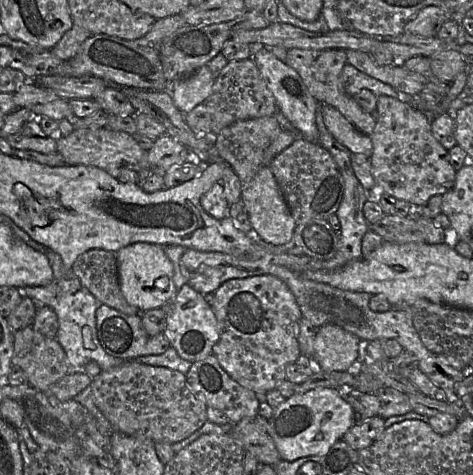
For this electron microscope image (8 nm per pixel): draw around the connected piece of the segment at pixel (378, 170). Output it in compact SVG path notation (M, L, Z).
M385 95L377 98L370 156L375 184L384 193L414 206L425 203L434 195L445 194L454 186L457 171L449 161L448 150L432 134L432 118L398 98Z

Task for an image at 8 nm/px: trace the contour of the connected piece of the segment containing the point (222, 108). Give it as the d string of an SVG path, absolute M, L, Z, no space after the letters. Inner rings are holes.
M251 58L228 61L216 76L212 94L204 101L204 104L212 108L211 128L214 134L236 121L274 116L279 111L272 92Z

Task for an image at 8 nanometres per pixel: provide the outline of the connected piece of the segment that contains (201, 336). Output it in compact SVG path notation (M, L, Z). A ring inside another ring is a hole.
M188 284L178 289L172 300L172 309L167 314L163 334L178 354L196 362L212 354L213 347L220 337L220 328L215 312L208 298Z

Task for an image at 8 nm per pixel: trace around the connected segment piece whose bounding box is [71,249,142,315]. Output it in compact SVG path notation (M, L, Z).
M88 250L78 256L71 270L101 304L127 315L142 313L139 308L130 305L121 292L115 252Z

